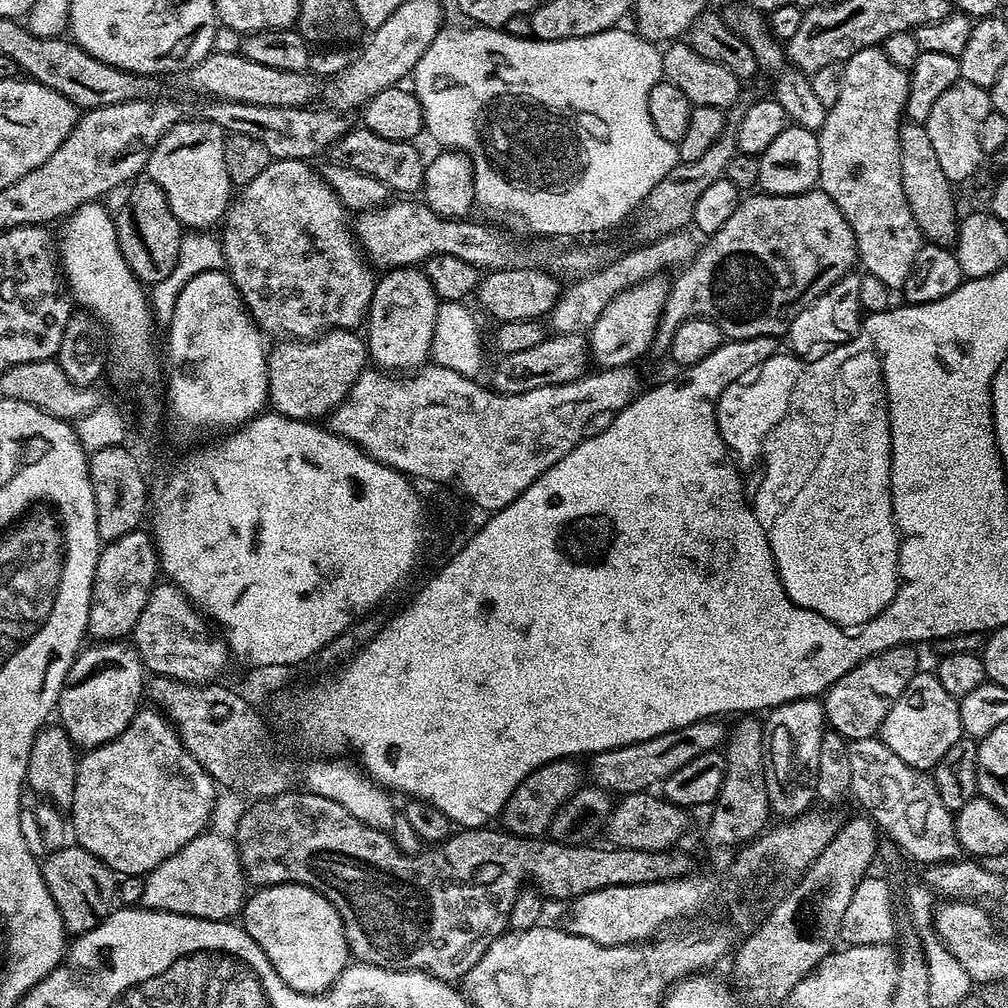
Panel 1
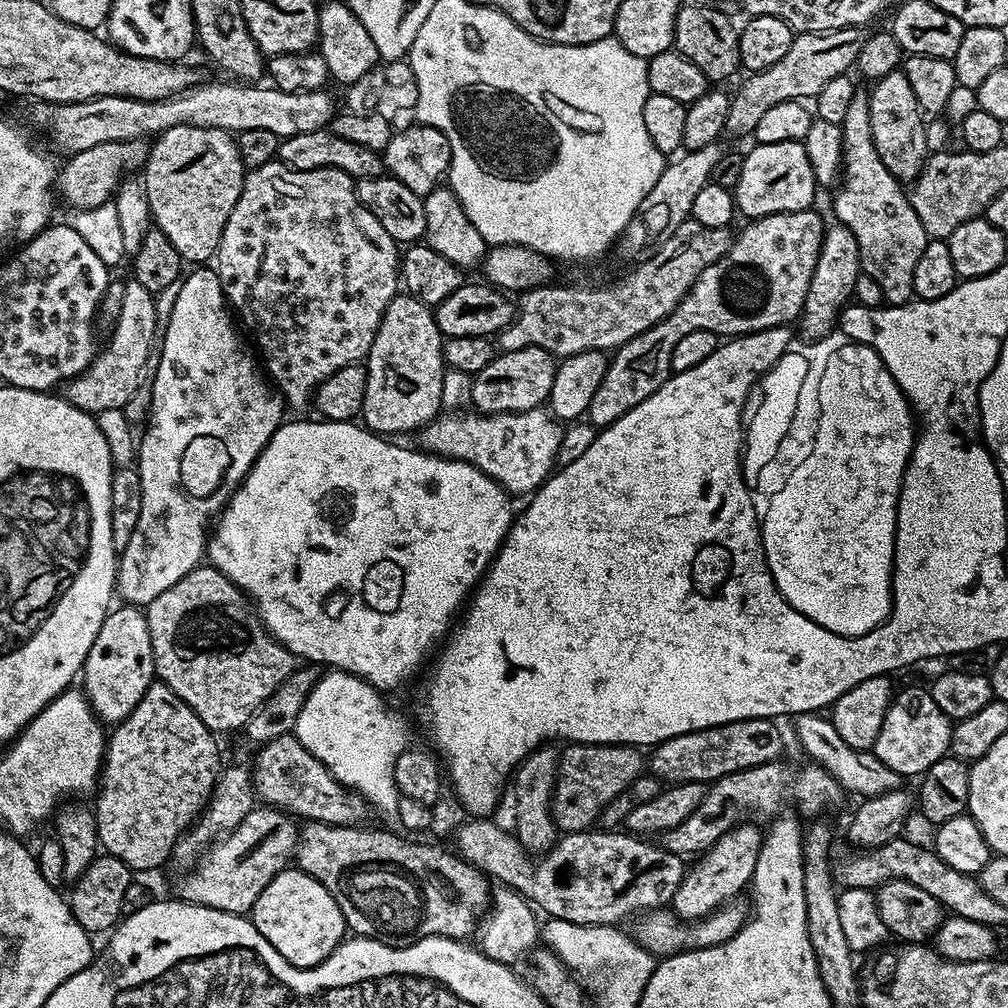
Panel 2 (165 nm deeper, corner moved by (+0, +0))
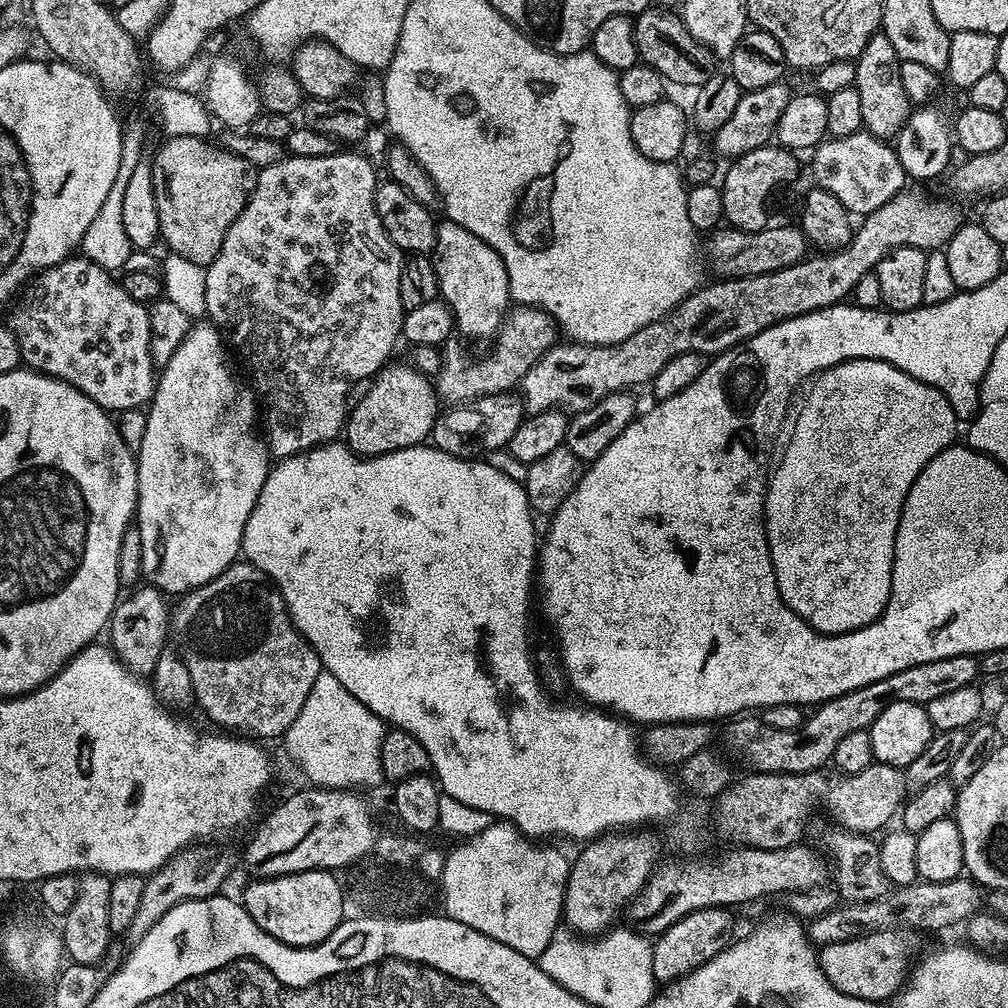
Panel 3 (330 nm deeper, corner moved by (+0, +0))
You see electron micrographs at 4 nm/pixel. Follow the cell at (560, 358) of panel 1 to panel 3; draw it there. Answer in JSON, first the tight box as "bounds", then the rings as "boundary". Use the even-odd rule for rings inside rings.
{"bounds":[431,391,526,458],"boundary":[[[515,391],[499,392],[489,396],[480,396],[441,411],[432,427],[431,443],[451,456],[465,458],[485,454],[492,449],[503,449],[510,438],[518,430],[518,426],[526,419],[523,399]]]}

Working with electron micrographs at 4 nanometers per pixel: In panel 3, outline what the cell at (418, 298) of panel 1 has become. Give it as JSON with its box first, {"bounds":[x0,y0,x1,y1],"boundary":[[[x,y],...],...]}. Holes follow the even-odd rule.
{"bounds":[346,363,438,456],"boundary":[[[389,363],[376,373],[370,392],[346,417],[346,443],[357,456],[381,456],[424,444],[438,415],[438,393],[433,381],[411,363]]]}

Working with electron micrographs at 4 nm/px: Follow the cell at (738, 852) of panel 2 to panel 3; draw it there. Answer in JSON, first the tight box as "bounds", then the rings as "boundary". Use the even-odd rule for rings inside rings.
{"bounds":[652,908,734,985],"boundary":[[[732,908],[694,910],[690,914],[678,918],[678,922],[674,922],[674,926],[670,926],[655,937],[652,953],[654,954],[654,978],[657,982],[666,985],[690,974],[698,966],[710,962],[710,958],[714,958],[733,943],[734,936],[728,933],[732,928],[732,914],[734,914]]]}

